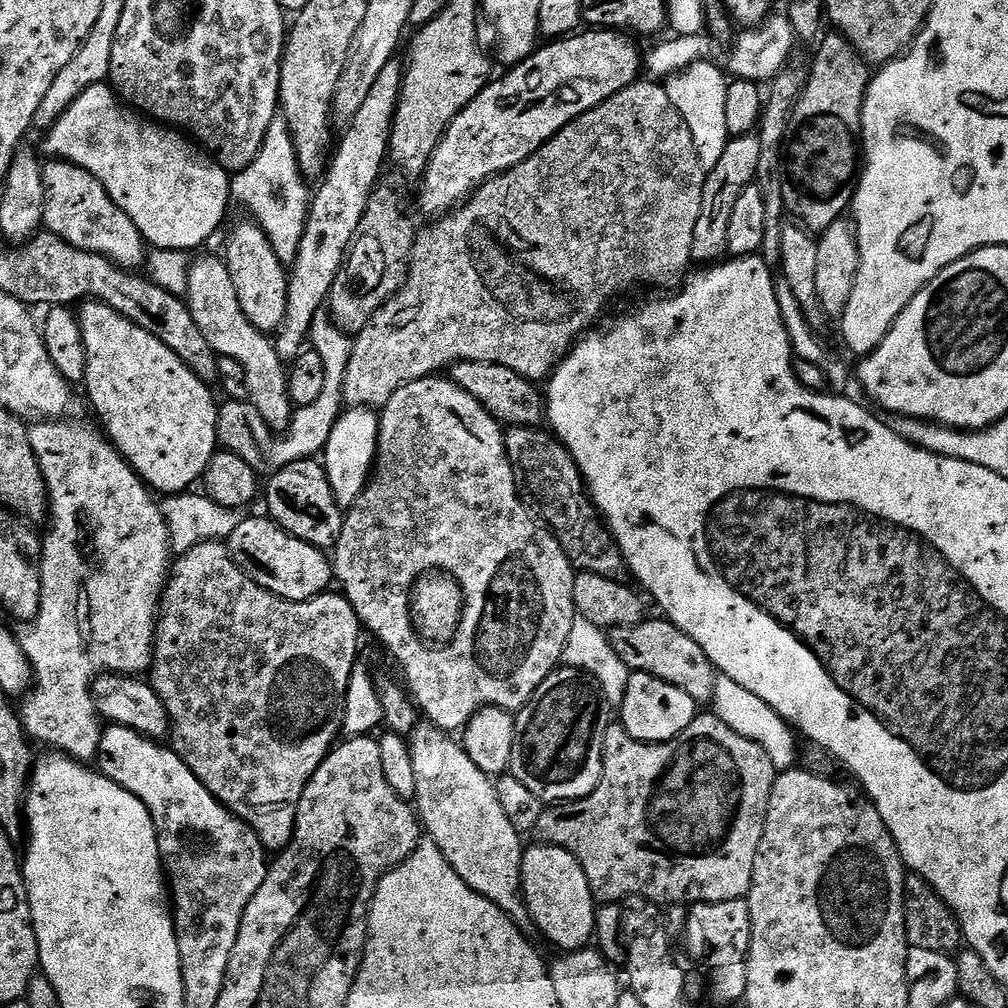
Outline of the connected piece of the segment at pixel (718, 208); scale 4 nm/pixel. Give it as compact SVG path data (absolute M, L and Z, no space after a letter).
M756 134L734 136L729 139L726 150L722 150L722 159L712 168L707 169L702 190L702 210L698 213L698 223L694 225L693 261L708 266L725 259L730 238L730 217L738 203L742 190L750 186L758 174L758 150L760 137Z

